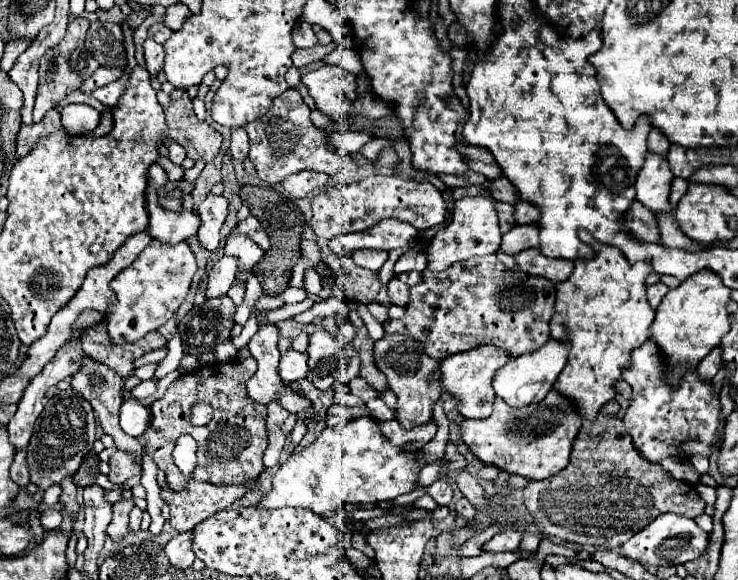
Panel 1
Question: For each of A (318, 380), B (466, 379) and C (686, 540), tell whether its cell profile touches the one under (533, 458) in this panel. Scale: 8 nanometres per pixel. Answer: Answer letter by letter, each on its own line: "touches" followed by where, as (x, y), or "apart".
A: apart
B: touches (480, 419)
C: apart

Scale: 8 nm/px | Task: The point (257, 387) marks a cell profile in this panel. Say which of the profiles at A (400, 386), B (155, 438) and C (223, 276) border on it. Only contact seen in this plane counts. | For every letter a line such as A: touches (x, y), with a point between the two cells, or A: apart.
A: apart
B: touches (247, 381)
C: apart

